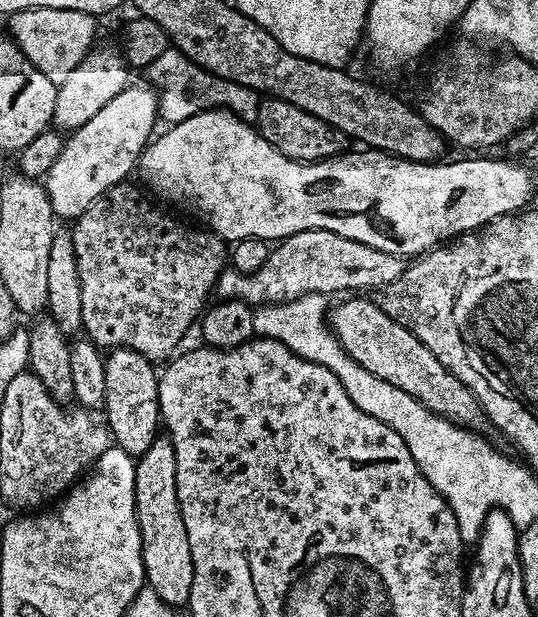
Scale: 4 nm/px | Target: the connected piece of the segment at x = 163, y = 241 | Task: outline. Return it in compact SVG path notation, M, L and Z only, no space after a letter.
M132 182L115 184L115 186L108 190L105 196L99 196L81 216L77 216L74 223L71 225L70 231L72 241L74 242L74 254L76 255L76 265L78 266L80 286L82 288L83 335L87 337L87 339L92 340L101 350L129 348L138 354L142 354L147 360L153 362L167 361L169 357L181 347L179 344L183 342L184 335L186 335L191 328L193 331L194 325L199 321L202 313L205 311L206 305L209 303L208 295L210 297L213 295L216 280L226 267L225 241L221 240L215 232L205 230L203 227L200 228L191 228L190 225L183 224L182 221L175 220L172 216L167 216L162 209L155 208L155 206L132 185Z

